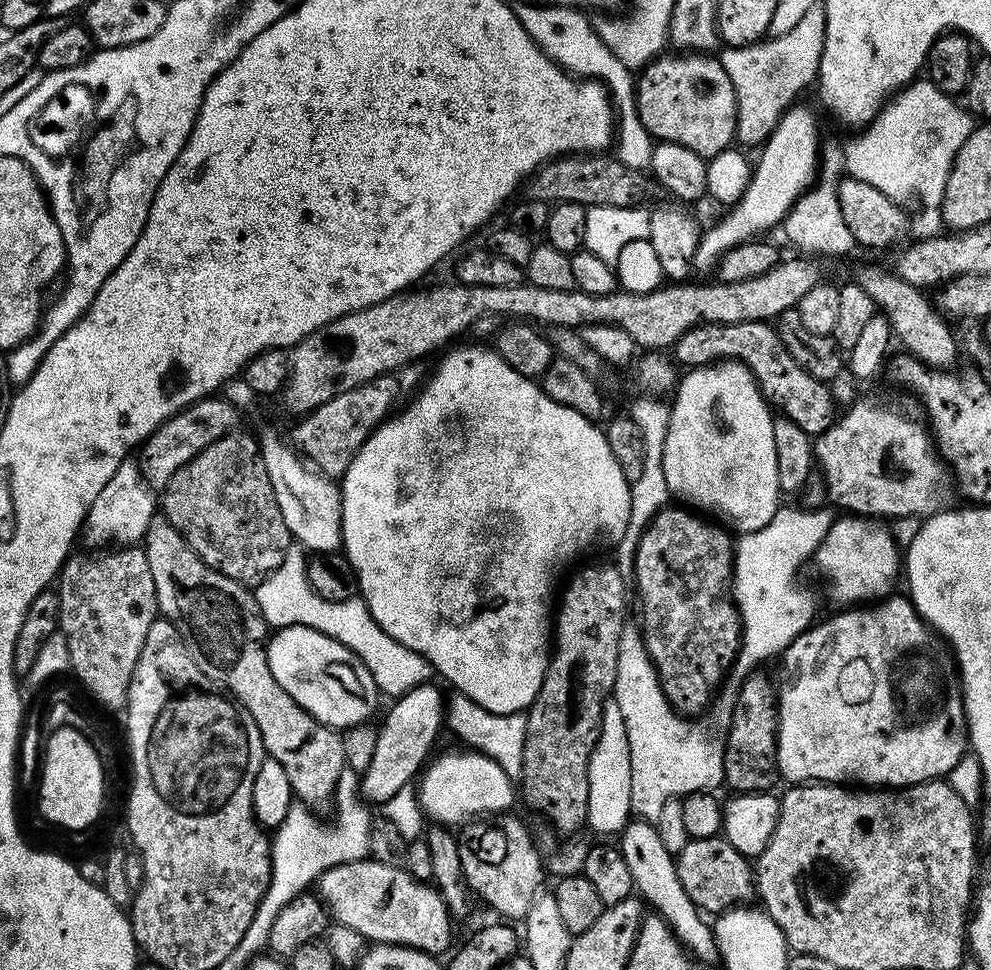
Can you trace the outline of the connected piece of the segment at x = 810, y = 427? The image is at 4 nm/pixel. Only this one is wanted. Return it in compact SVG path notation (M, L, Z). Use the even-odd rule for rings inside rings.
M738 322L737 324L699 324L674 345L674 360L685 369L703 368L706 364L717 362L739 362L748 367L756 375L756 384L773 409L790 417L810 437L818 437L832 425L834 405L832 393L825 381L814 378L790 358L790 350L782 342L780 333L771 323Z

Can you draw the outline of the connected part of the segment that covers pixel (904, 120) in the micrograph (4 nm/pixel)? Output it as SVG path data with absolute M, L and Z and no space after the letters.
M928 79L913 80L885 103L861 136L845 146L847 175L882 190L891 200L905 202L917 196L926 207L935 209L944 200L954 158L974 127L972 113L956 103Z

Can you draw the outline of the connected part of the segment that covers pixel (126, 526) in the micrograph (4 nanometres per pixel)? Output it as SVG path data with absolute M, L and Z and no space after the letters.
M135 459L124 460L114 470L114 478L102 486L98 498L90 506L84 521L82 536L92 546L136 546L141 543L150 526L150 522L158 514L158 500L153 489L149 488L140 472L139 463Z

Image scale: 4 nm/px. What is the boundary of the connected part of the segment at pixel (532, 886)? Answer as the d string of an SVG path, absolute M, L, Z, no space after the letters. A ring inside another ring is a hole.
M500 814L487 822L472 822L463 829L468 840L459 841L464 880L497 912L497 917L519 921L536 901L546 877L542 852L536 849L528 828L513 814ZM488 823L489 824L484 824ZM509 916L509 917L508 917Z

